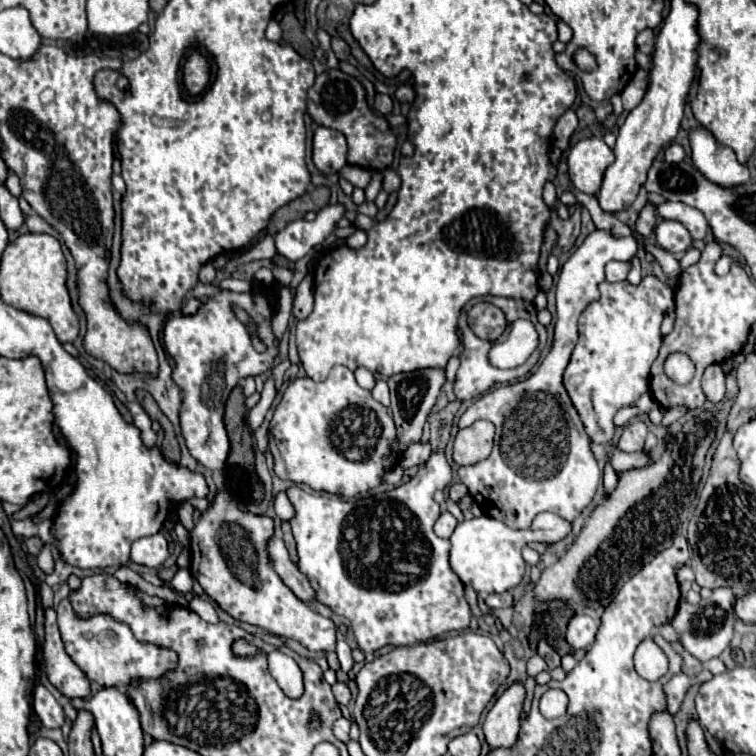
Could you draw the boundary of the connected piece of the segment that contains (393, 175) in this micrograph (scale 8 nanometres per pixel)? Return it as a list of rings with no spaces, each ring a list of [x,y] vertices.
[[[387,168],[382,172],[382,175],[382,189],[387,193],[397,191],[400,188],[401,180],[395,170]]]

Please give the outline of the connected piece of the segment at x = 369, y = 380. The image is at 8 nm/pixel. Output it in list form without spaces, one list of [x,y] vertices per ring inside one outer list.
[[[358,368],[358,370],[354,370],[354,376],[356,376],[356,382],[358,382],[362,388],[372,390],[374,384],[376,384],[374,374],[372,374],[370,370],[366,370],[366,368]]]

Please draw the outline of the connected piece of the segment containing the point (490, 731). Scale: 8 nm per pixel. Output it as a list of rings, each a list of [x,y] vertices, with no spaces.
[[[522,682],[510,684],[496,698],[494,706],[488,710],[486,720],[482,724],[490,748],[510,748],[518,740],[524,698],[526,698],[526,690]]]

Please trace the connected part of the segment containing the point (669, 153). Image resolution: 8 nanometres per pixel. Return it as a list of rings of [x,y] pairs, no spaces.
[[[672,142],[672,144],[666,146],[666,150],[664,150],[664,158],[666,158],[668,162],[680,162],[680,160],[684,158],[684,148],[682,148],[680,144]]]

